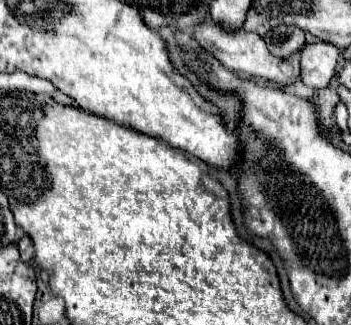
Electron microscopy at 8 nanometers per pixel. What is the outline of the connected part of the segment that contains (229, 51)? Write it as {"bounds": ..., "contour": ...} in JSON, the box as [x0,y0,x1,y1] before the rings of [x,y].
{"bounds":[193,21,299,85],"contour":[[[203,21],[201,25],[195,27],[193,37],[209,53],[213,53],[229,71],[237,71],[237,73],[243,73],[247,77],[261,77],[265,81],[273,81],[279,85],[291,85],[299,79],[299,53],[293,53],[289,59],[281,61],[269,53],[269,49],[265,47],[265,41],[255,33],[247,33],[247,31],[227,33],[219,25],[215,25],[213,21]]]}

